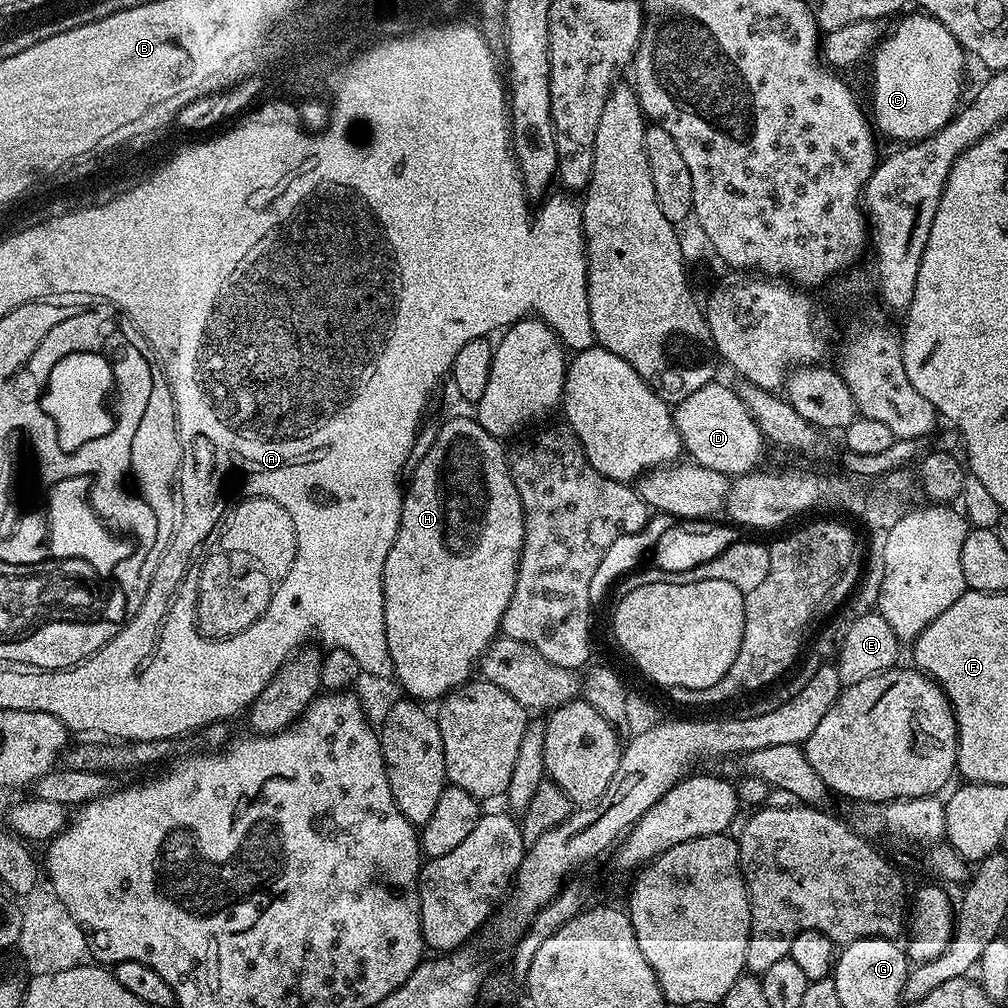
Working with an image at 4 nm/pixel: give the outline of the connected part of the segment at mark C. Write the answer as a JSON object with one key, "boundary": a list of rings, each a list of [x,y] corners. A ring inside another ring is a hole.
{"boundary":[[[905,15],[900,18],[905,20],[897,19],[896,29],[881,39],[870,56],[870,120],[881,137],[900,140],[896,142],[925,140],[945,128],[961,107],[960,95],[964,92],[963,46],[933,16],[916,15],[920,16]]]}

